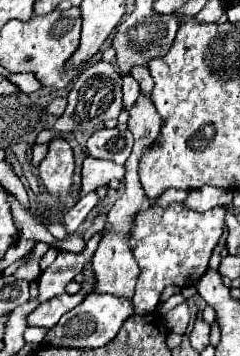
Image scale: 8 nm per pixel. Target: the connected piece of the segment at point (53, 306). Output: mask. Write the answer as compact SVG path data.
M80 291L76 295L58 295L52 297L50 301L40 303L32 313L26 315L26 323L34 325L34 327L46 327L50 329L54 323L58 323L58 319L68 313L70 309L74 309L78 303L82 303L82 299L86 297L86 291Z

